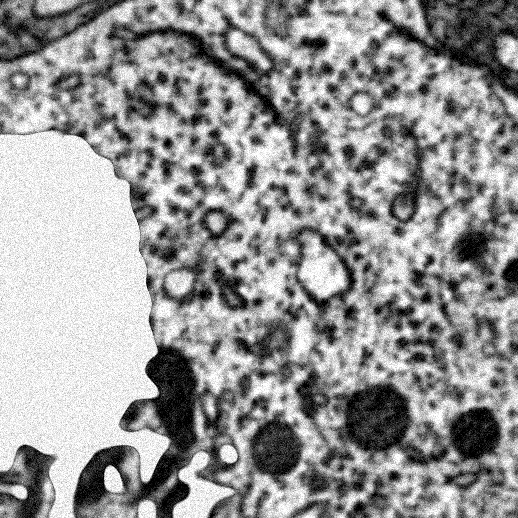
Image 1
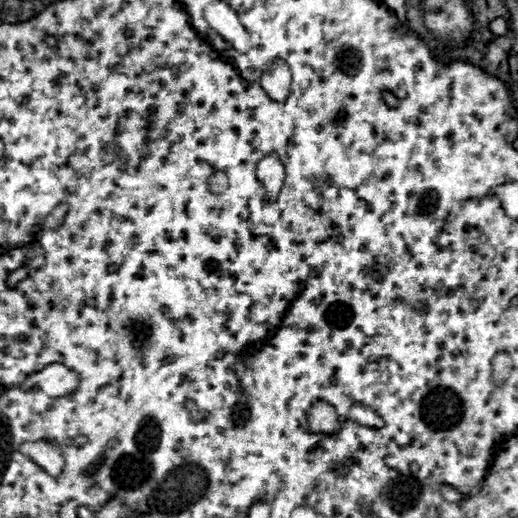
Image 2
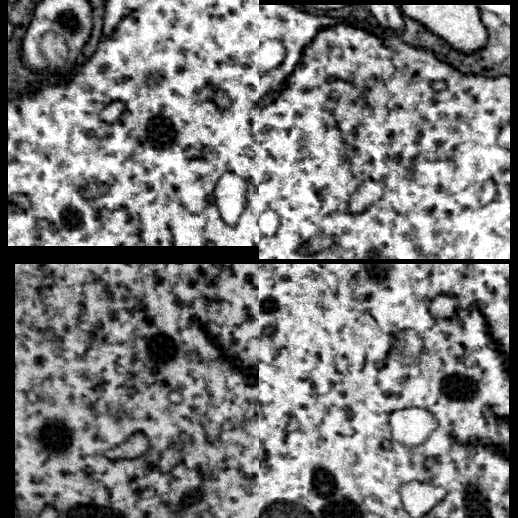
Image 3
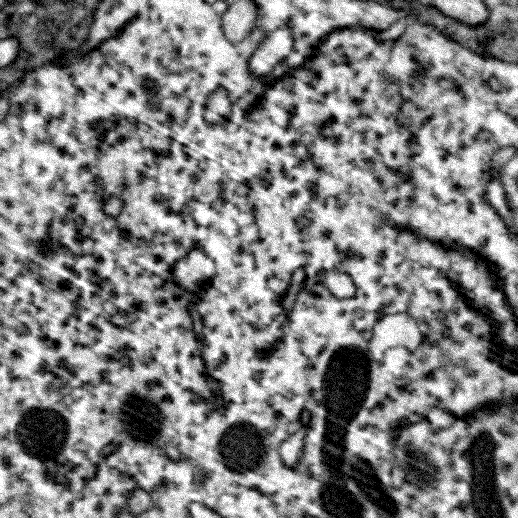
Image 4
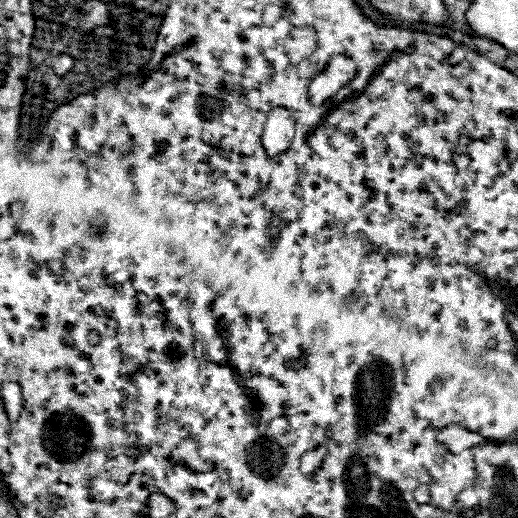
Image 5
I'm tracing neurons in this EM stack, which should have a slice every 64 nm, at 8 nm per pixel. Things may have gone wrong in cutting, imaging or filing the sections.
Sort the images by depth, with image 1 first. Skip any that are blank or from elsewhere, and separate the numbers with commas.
1, 4, 5, 2, 3

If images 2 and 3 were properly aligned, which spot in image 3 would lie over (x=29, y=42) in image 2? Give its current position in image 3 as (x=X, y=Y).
(x=459, y=89)

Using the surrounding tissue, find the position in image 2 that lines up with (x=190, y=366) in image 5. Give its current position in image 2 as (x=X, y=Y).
(x=323, y=329)

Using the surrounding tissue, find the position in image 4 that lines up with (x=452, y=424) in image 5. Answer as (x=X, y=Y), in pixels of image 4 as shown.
(x=427, y=407)

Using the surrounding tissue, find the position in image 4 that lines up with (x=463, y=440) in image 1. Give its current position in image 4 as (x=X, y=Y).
(x=54, y=440)

